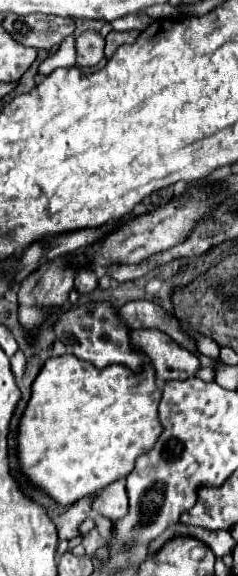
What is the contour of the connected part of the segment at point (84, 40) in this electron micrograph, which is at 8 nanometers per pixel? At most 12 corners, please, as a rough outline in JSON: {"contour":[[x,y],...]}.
{"contour":[[85,31],[75,41],[77,65],[93,67],[103,59],[105,39]]}

